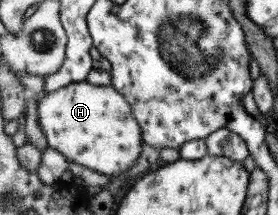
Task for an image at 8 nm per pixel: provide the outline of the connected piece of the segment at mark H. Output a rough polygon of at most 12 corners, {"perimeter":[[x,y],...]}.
{"perimeter":[[113,85],[43,92],[52,149],[106,176],[130,170],[145,136]]}

